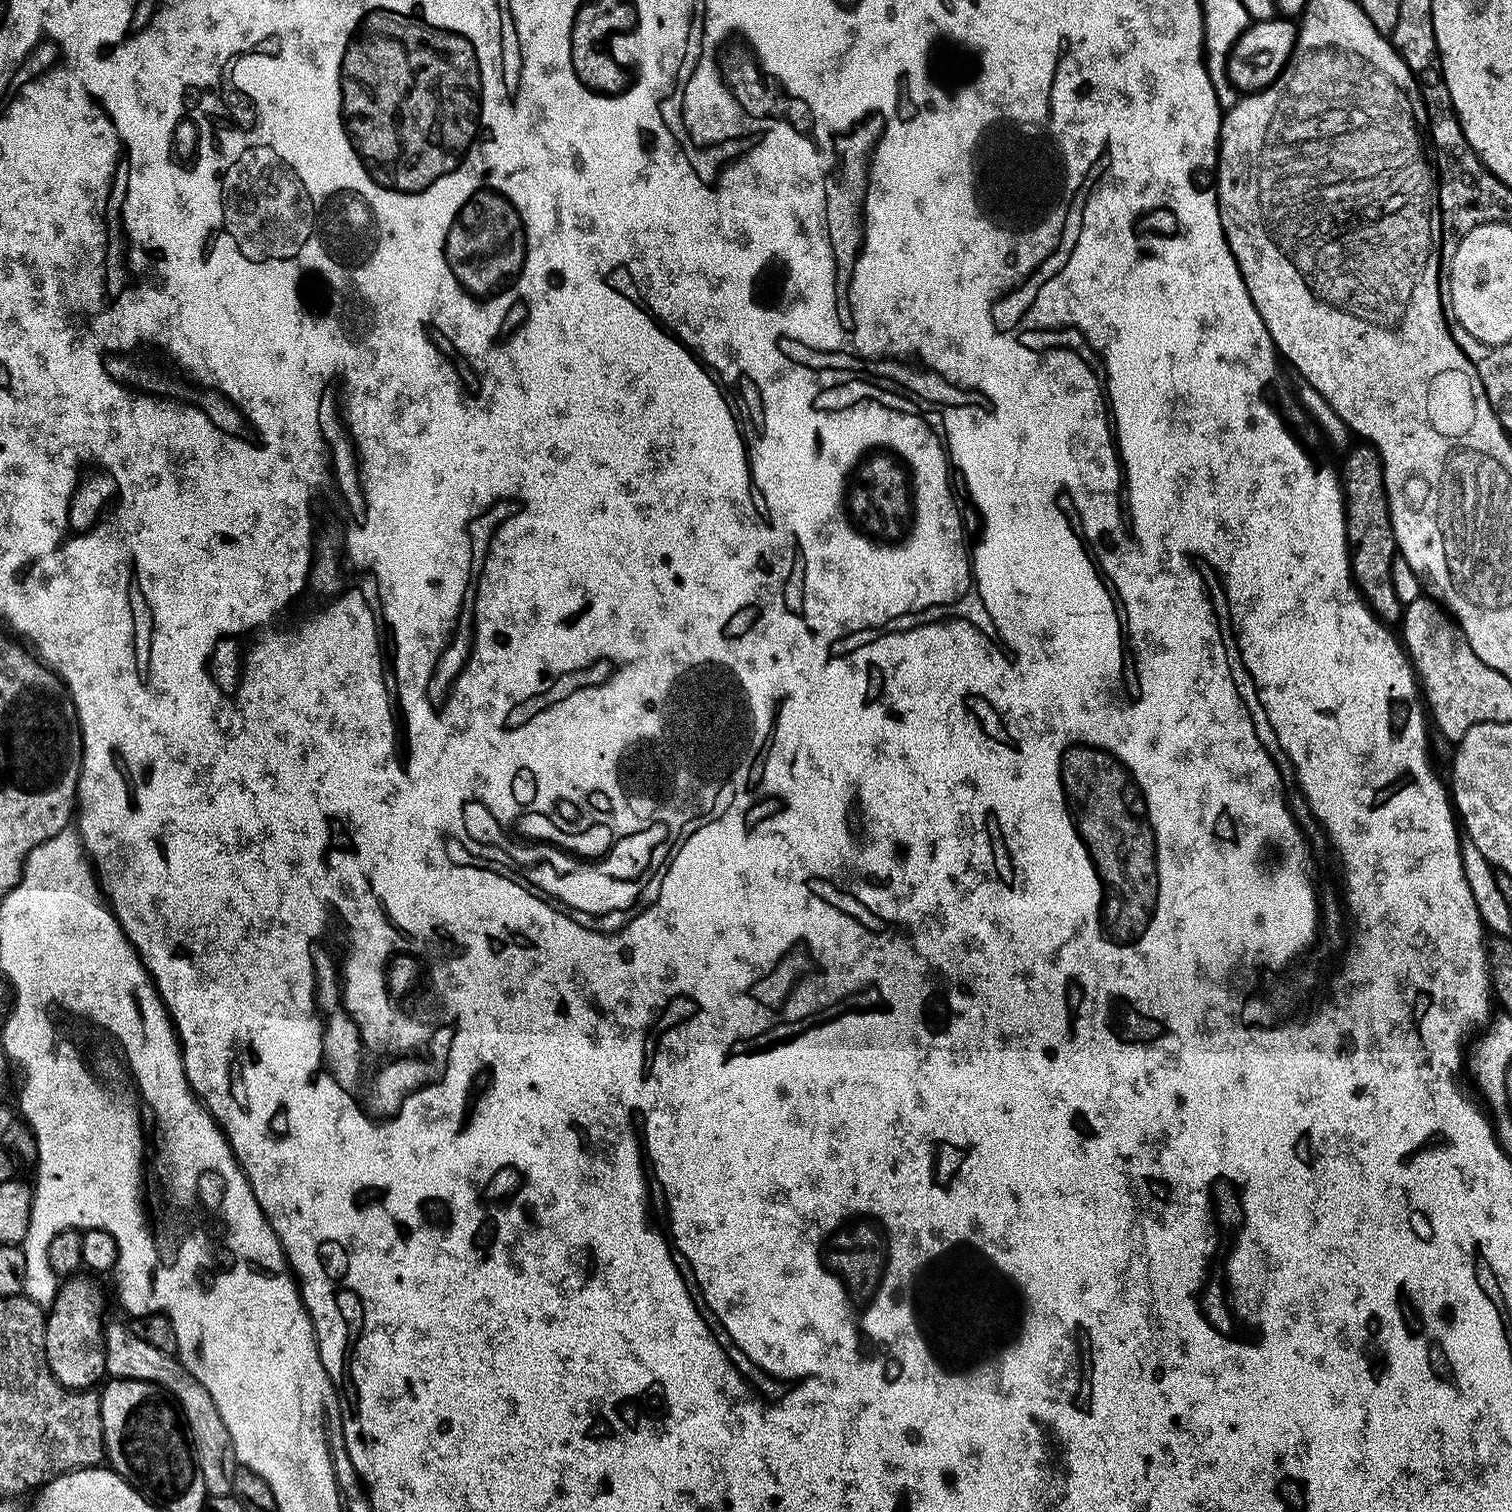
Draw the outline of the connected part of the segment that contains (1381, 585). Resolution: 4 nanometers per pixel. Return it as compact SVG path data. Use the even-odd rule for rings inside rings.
M1354 444L1347 449L1349 452L1344 460L1344 469L1341 467L1338 472L1344 490L1344 521L1348 539L1348 561L1352 564L1352 583L1364 597L1365 604L1371 608L1377 620L1389 626L1396 626L1401 623L1404 605L1398 602L1398 594L1394 591L1394 578L1390 578L1392 563L1398 553L1394 526L1390 522L1384 464L1371 444Z

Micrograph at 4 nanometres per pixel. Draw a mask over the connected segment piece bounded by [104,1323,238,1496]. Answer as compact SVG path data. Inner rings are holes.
M109 1323L105 1327L104 1353L107 1375L118 1380L147 1380L163 1389L182 1413L192 1459L195 1460L196 1469L200 1472L205 1493L208 1496L231 1496L232 1477L236 1475L238 1465L232 1454L230 1434L214 1406L214 1400L198 1382L198 1378L191 1376L180 1365L179 1359L171 1351L168 1352L163 1352L158 1345L151 1344L148 1340L143 1340L138 1333L131 1332L124 1324Z

